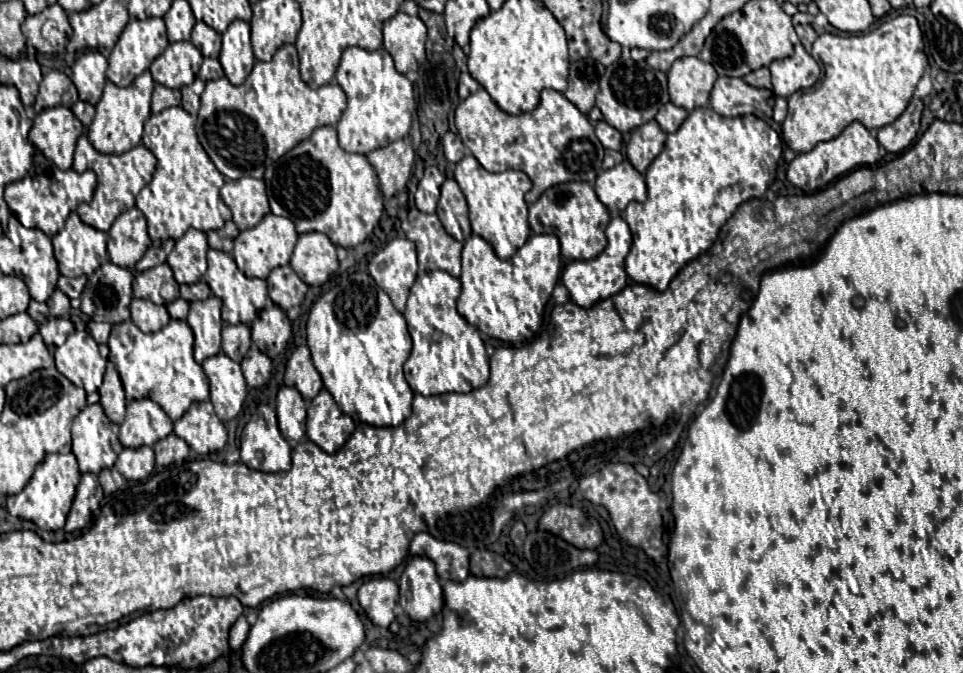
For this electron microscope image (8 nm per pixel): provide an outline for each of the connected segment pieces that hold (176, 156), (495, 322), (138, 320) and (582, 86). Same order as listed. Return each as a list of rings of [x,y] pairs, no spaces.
[[[181,106],[153,114],[145,122],[143,144],[155,154],[157,170],[153,180],[139,192],[137,208],[145,214],[151,240],[181,238],[189,228],[209,232],[223,228],[231,220],[231,210],[223,204],[219,190],[225,184],[223,174],[215,168],[197,140],[195,120]]]
[[[537,234],[529,238],[525,246],[511,260],[497,258],[493,246],[487,240],[483,240],[481,236],[471,236],[463,242],[463,272],[461,272],[463,286],[461,286],[461,296],[457,300],[457,310],[469,324],[479,328],[481,334],[511,344],[523,340],[527,342],[541,328],[545,304],[551,298],[555,284],[559,282],[559,274],[561,274],[561,248],[559,248],[559,238],[555,234]]]
[[[135,298],[131,302],[131,320],[143,332],[157,332],[169,324],[171,316],[163,304],[157,306],[151,300],[137,300]]]
[[[579,60],[579,62],[571,64],[569,88],[565,90],[565,96],[583,114],[589,114],[589,110],[595,106],[595,96],[599,90],[599,78],[601,78],[603,70],[605,68],[595,60]]]

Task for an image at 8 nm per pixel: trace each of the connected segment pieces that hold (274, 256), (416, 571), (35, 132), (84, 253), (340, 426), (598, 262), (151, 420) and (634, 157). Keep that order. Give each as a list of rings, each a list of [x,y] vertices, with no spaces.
[[[267,214],[257,226],[243,230],[237,238],[235,238],[235,248],[233,248],[233,258],[237,262],[237,266],[249,276],[249,278],[267,278],[267,274],[277,268],[277,266],[285,266],[289,264],[291,252],[295,248],[299,234],[295,230],[295,224],[289,218],[281,218],[275,214]]]
[[[411,556],[399,578],[399,604],[413,620],[427,620],[443,608],[443,592],[435,564],[425,556]]]
[[[53,106],[41,110],[29,132],[29,140],[59,168],[69,170],[77,138],[83,134],[83,124],[75,118],[71,108]]]
[[[71,214],[65,228],[53,236],[55,258],[63,276],[91,276],[99,266],[109,262],[107,234],[85,224],[79,214]]]
[[[323,388],[307,410],[307,436],[325,452],[337,452],[355,430],[351,416],[343,414],[335,398]]]
[[[613,218],[607,226],[607,248],[591,258],[591,260],[575,260],[571,264],[567,264],[567,268],[563,270],[561,282],[567,288],[571,300],[583,308],[589,308],[591,304],[595,304],[595,300],[605,300],[617,292],[621,292],[627,286],[627,272],[625,272],[625,258],[631,250],[631,230],[627,226],[627,222],[623,218]]]
[[[149,398],[131,400],[127,414],[119,426],[119,442],[123,446],[153,446],[173,432],[173,420]]]
[[[651,120],[631,132],[631,140],[627,142],[627,158],[629,162],[643,174],[649,164],[659,156],[659,152],[665,148],[667,134],[661,130],[661,126]]]

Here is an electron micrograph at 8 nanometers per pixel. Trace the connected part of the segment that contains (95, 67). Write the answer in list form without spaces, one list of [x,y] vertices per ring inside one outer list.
[[[89,50],[77,58],[71,78],[79,90],[81,100],[89,104],[97,104],[101,100],[103,86],[107,80],[105,72],[107,72],[107,58],[101,52]]]

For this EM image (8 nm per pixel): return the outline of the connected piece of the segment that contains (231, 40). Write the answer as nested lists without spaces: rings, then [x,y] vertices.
[[[235,20],[223,34],[223,48],[219,54],[219,62],[223,64],[225,76],[231,84],[243,84],[249,76],[255,56],[251,48],[251,26],[249,22]]]

